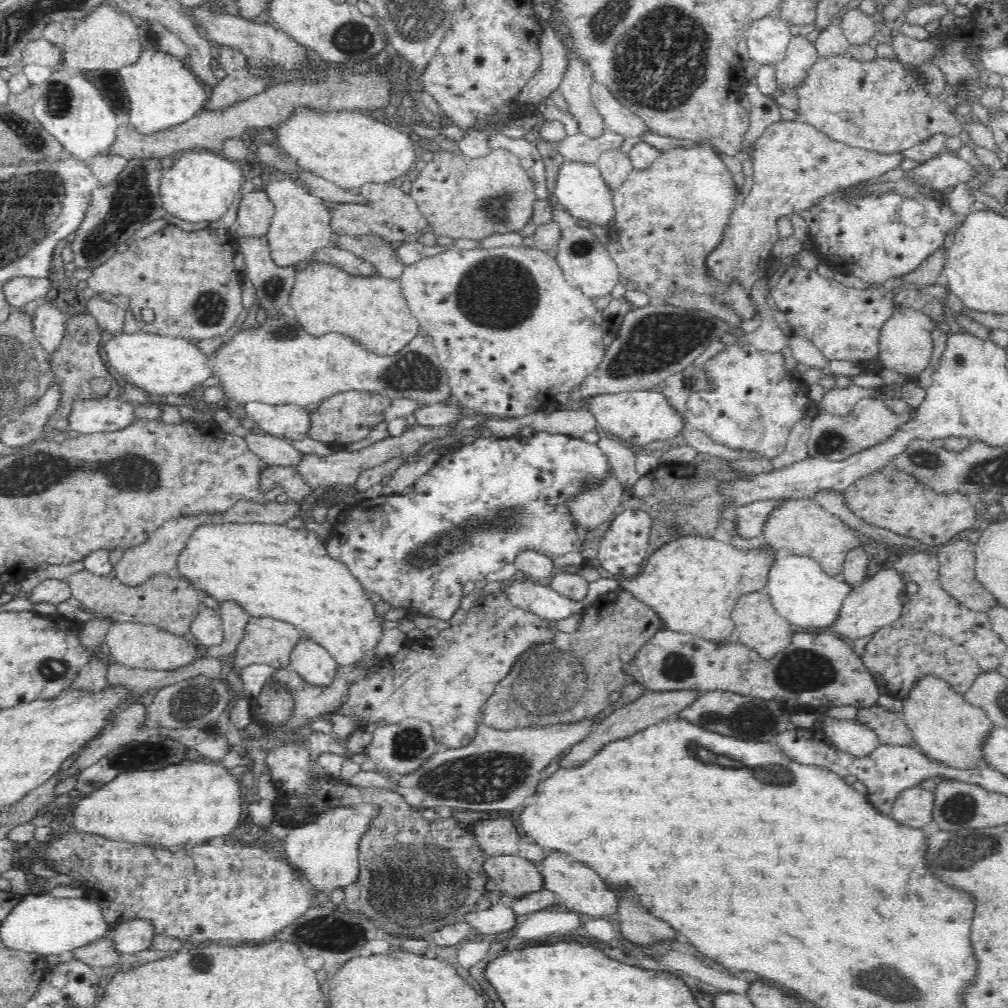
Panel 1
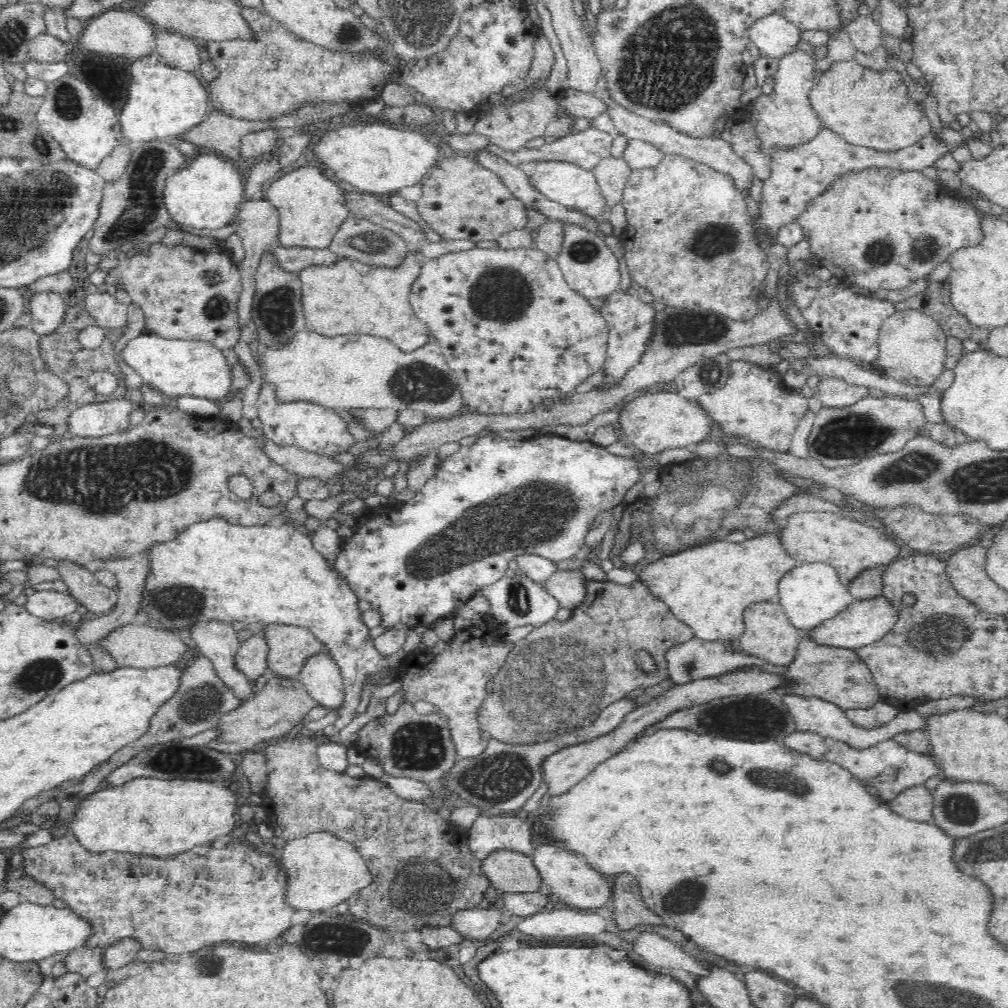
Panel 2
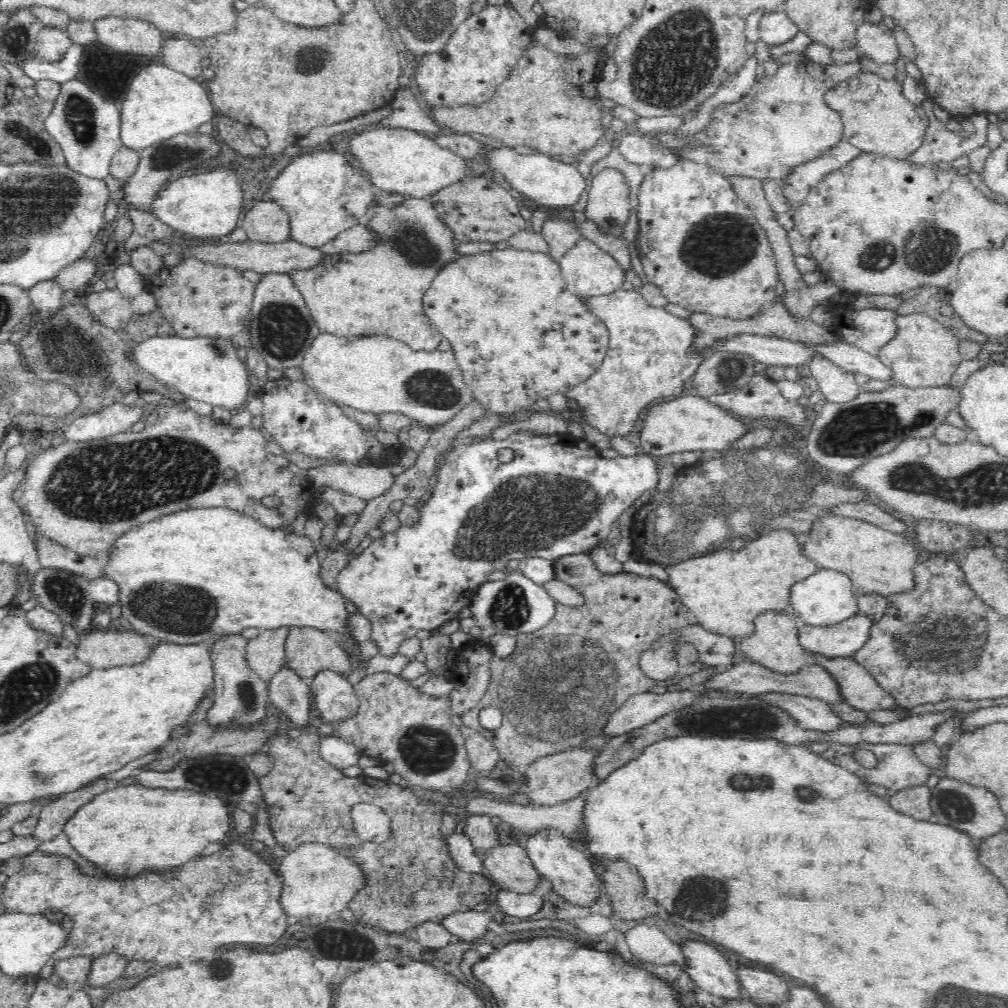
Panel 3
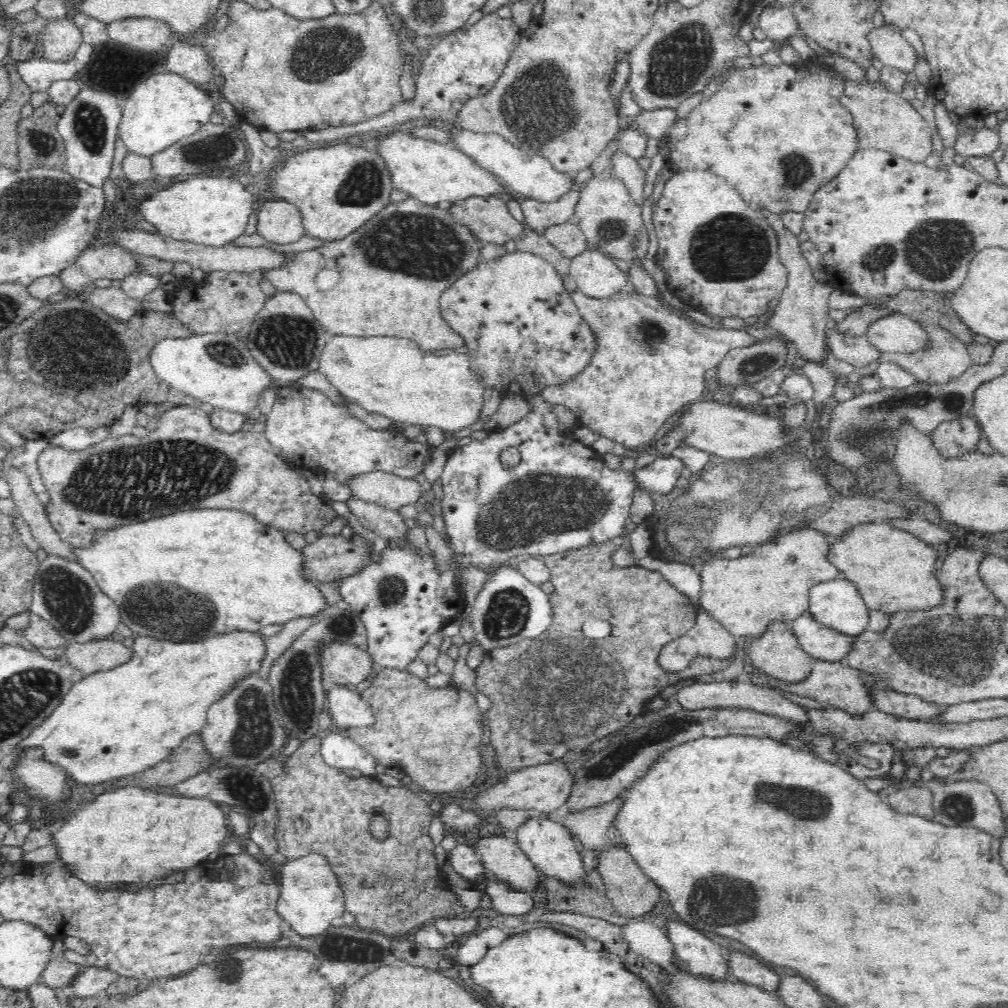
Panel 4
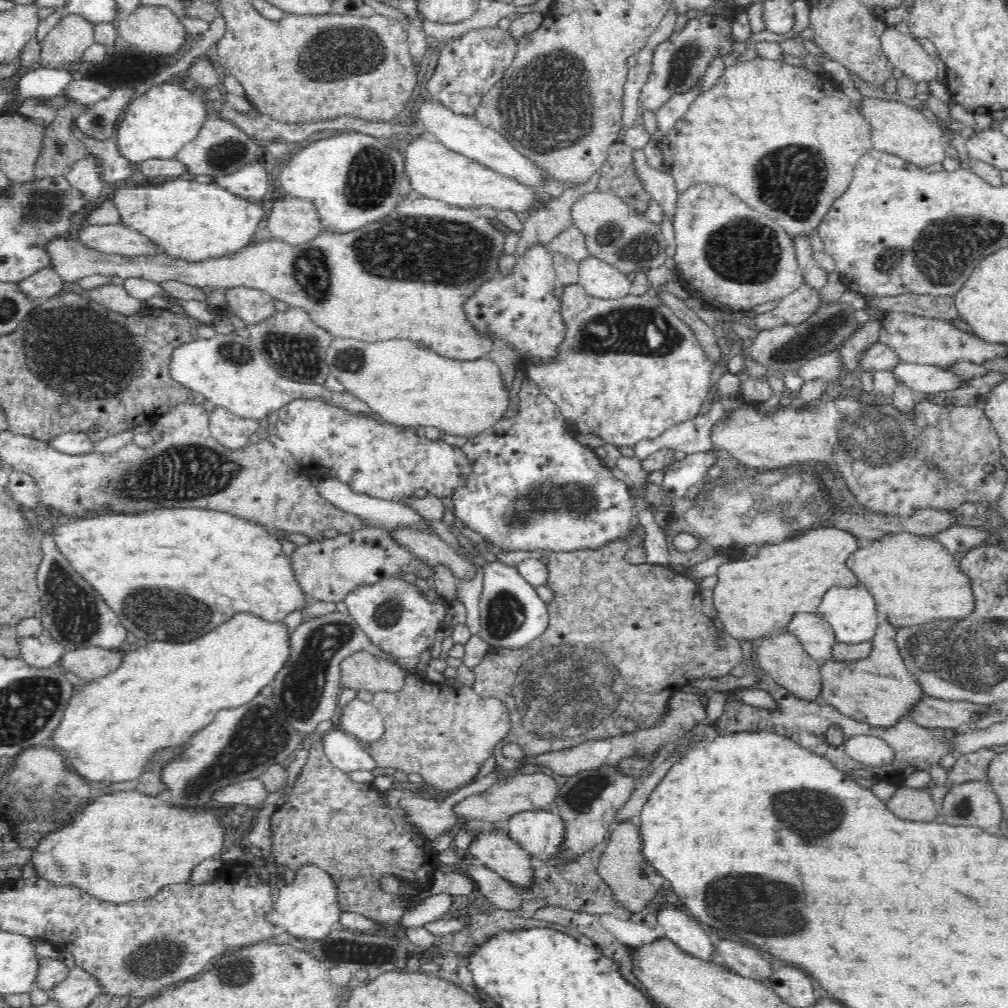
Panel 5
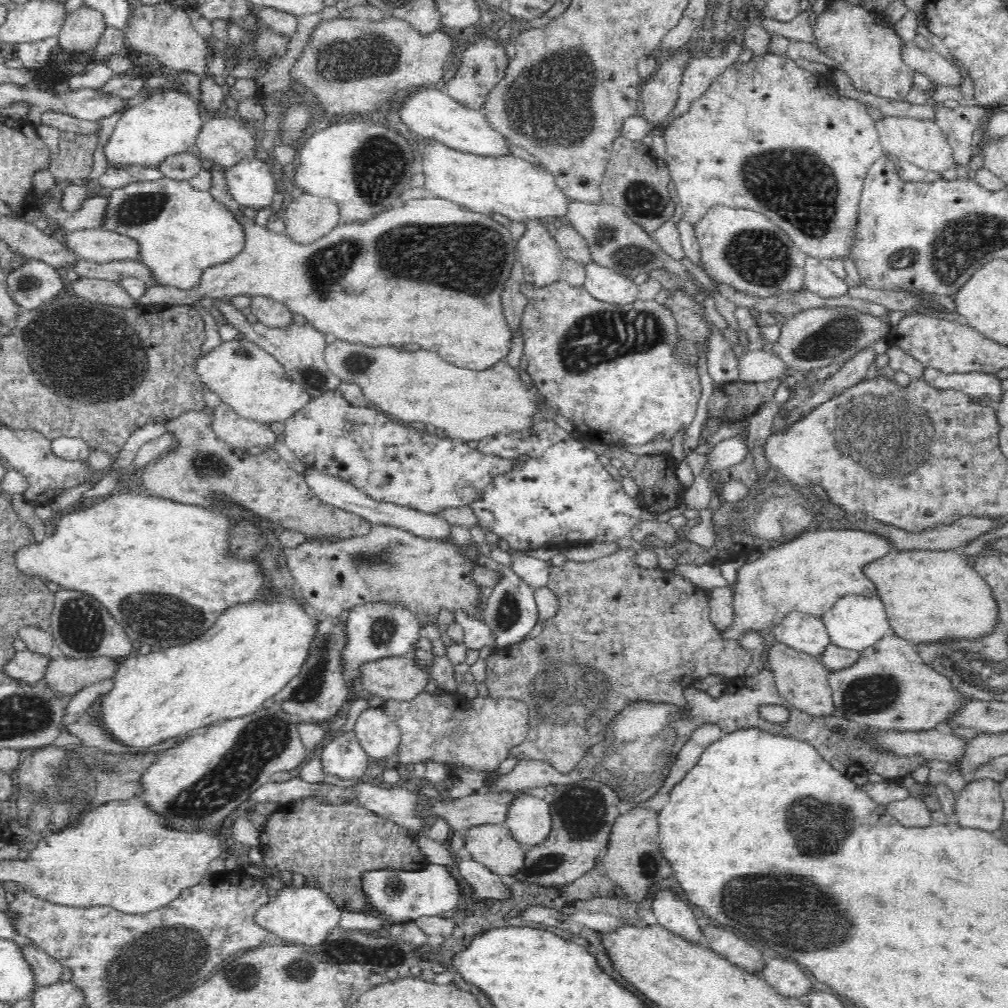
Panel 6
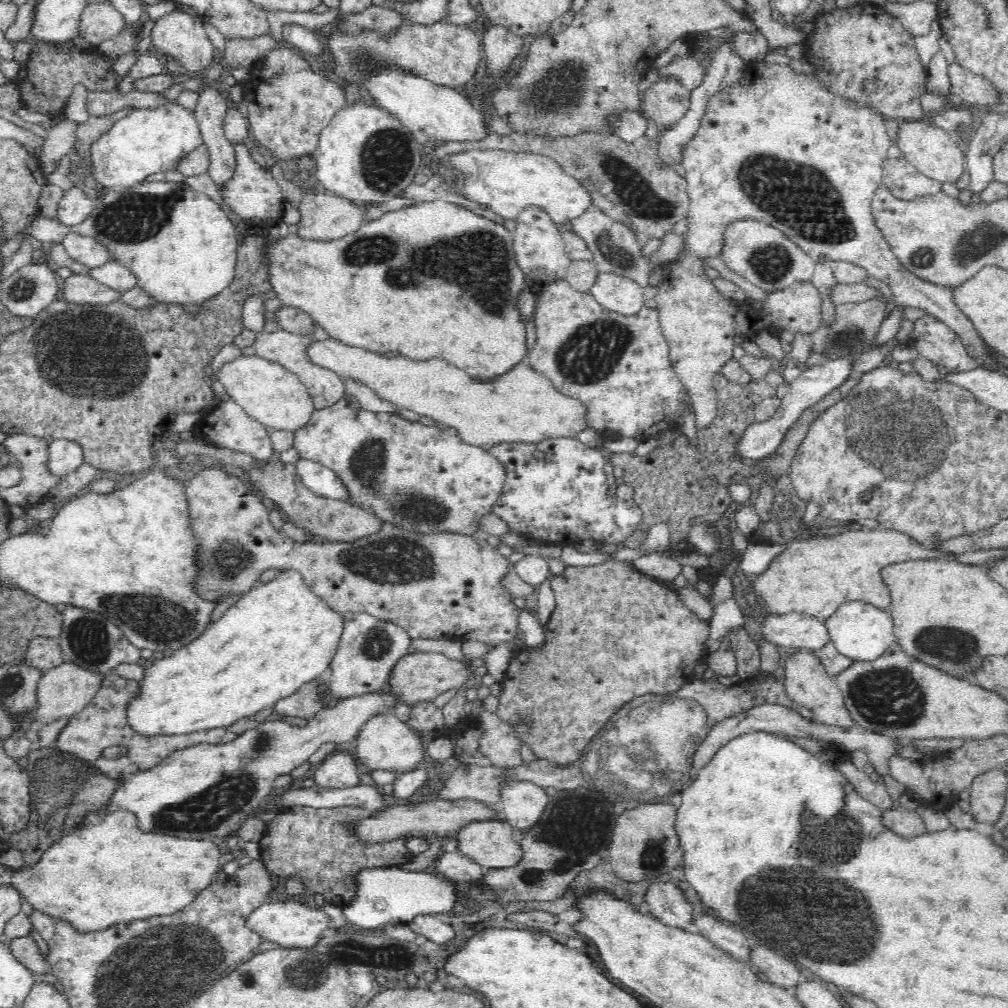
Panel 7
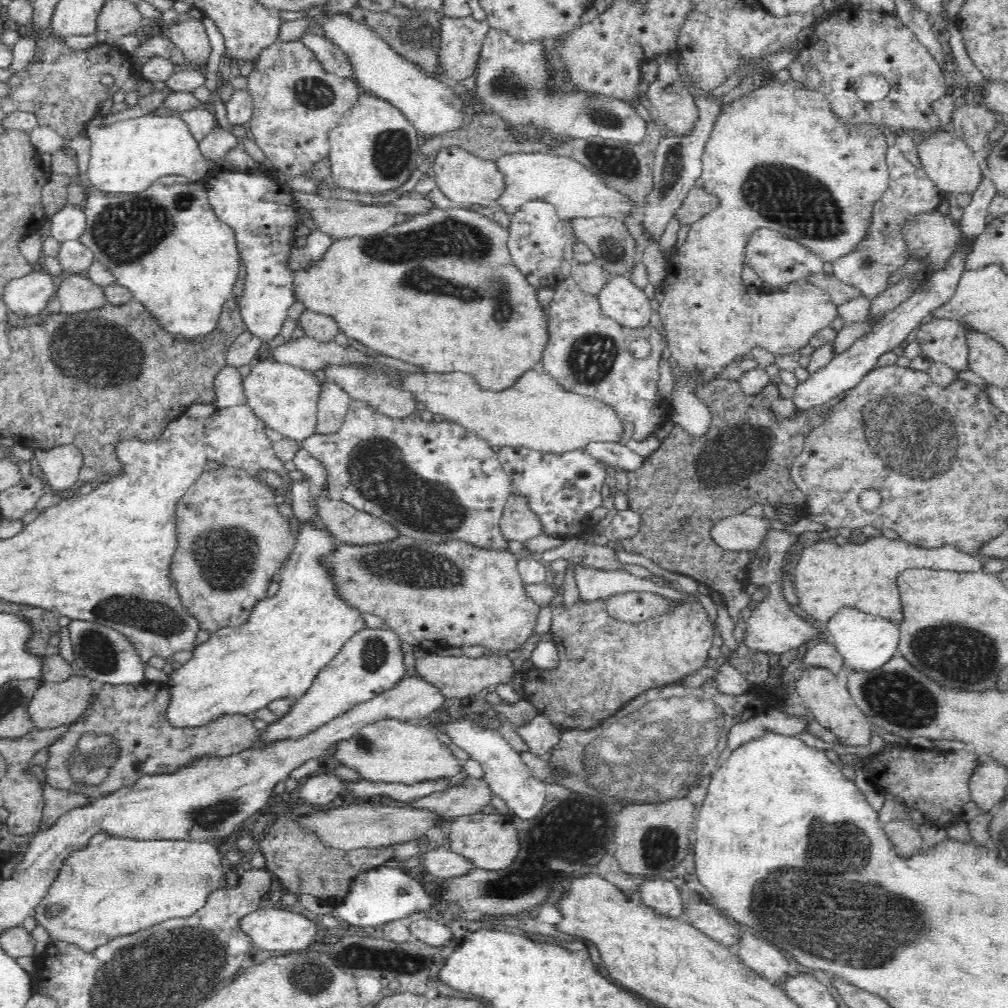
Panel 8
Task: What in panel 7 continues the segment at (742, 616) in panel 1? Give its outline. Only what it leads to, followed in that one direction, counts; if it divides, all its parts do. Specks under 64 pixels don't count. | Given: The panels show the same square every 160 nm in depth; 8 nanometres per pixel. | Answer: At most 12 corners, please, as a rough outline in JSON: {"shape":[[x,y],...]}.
{"shape":[[784,651],[784,692],[817,722],[854,724],[814,652]]}

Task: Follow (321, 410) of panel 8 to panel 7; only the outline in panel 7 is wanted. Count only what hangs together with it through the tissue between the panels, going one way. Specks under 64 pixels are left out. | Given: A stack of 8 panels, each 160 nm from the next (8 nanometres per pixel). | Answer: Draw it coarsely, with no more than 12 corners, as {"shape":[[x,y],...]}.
{"shape":[[254,332],[247,352],[281,364],[313,407],[334,404],[344,378],[306,356],[313,335]]}

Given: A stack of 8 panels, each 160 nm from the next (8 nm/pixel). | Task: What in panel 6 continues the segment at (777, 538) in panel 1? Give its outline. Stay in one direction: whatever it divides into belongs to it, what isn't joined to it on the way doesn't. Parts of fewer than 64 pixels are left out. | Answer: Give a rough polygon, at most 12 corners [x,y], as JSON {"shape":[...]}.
{"shape":[[958,550],[862,565],[906,640],[991,631],[989,586]]}

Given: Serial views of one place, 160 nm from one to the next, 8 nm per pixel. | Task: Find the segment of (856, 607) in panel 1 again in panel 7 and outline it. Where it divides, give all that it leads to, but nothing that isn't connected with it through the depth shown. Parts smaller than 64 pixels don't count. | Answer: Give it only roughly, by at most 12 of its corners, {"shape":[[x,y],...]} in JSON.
{"shape":[[796,611],[766,614],[764,637],[784,651],[828,644],[827,626]]}

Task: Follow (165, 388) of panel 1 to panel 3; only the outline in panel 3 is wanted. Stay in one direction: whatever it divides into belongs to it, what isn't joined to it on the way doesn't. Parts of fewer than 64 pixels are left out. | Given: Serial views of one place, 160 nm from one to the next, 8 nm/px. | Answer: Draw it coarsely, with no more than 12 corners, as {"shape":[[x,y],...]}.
{"shape":[[163,334],[132,359],[186,398],[235,412],[249,370],[230,339]]}

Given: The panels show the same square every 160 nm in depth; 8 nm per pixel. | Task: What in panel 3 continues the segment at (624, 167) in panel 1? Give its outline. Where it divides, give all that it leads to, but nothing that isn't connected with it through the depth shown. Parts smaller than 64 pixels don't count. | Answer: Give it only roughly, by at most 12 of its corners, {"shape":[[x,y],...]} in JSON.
{"shape":[[616,168],[589,181],[583,216],[618,234],[630,216],[630,186]]}

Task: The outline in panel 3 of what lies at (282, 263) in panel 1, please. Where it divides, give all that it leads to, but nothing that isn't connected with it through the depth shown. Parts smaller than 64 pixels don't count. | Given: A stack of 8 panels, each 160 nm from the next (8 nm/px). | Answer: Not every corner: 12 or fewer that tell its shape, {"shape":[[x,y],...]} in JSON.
{"shape":[[339,149],[292,157],[264,188],[289,239],[320,248],[376,190]]}

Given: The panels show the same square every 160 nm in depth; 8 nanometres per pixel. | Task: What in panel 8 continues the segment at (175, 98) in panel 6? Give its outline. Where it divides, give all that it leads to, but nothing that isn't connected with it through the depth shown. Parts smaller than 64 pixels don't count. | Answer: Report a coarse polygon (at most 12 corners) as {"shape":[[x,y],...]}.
{"shape":[[180,116],[88,120],[95,190],[134,194],[214,163]]}

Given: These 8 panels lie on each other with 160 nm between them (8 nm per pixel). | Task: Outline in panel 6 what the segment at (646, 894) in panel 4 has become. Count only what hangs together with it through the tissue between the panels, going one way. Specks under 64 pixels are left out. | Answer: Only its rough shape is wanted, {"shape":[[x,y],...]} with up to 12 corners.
{"shape":[[650,808],[624,810],[599,863],[630,903],[672,874]]}

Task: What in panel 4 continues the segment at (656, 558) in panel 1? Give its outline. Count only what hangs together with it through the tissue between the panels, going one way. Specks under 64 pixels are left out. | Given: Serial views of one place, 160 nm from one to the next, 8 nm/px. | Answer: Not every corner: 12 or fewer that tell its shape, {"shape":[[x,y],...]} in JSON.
{"shape":[[804,527],[703,558],[697,606],[735,637],[806,613],[840,576]]}

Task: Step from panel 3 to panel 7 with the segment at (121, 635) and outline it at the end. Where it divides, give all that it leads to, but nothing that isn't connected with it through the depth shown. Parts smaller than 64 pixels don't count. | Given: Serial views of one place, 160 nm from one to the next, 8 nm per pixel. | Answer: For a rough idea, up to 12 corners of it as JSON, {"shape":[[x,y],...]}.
{"shape":[[62,661],[37,687],[42,723],[79,713],[106,674]]}

